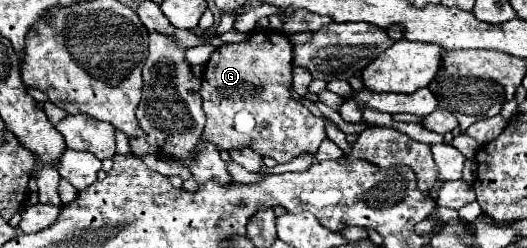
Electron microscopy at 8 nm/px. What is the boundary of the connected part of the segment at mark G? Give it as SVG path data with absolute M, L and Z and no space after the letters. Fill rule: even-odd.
M266 32L266 36L250 36L242 44L224 44L218 48L206 64L202 76L202 106L206 112L206 128L202 138L214 142L220 150L230 148L252 148L260 156L270 156L276 162L290 162L302 154L316 154L322 140L326 140L324 122L314 116L300 100L290 96L292 84L292 44L288 36Z

